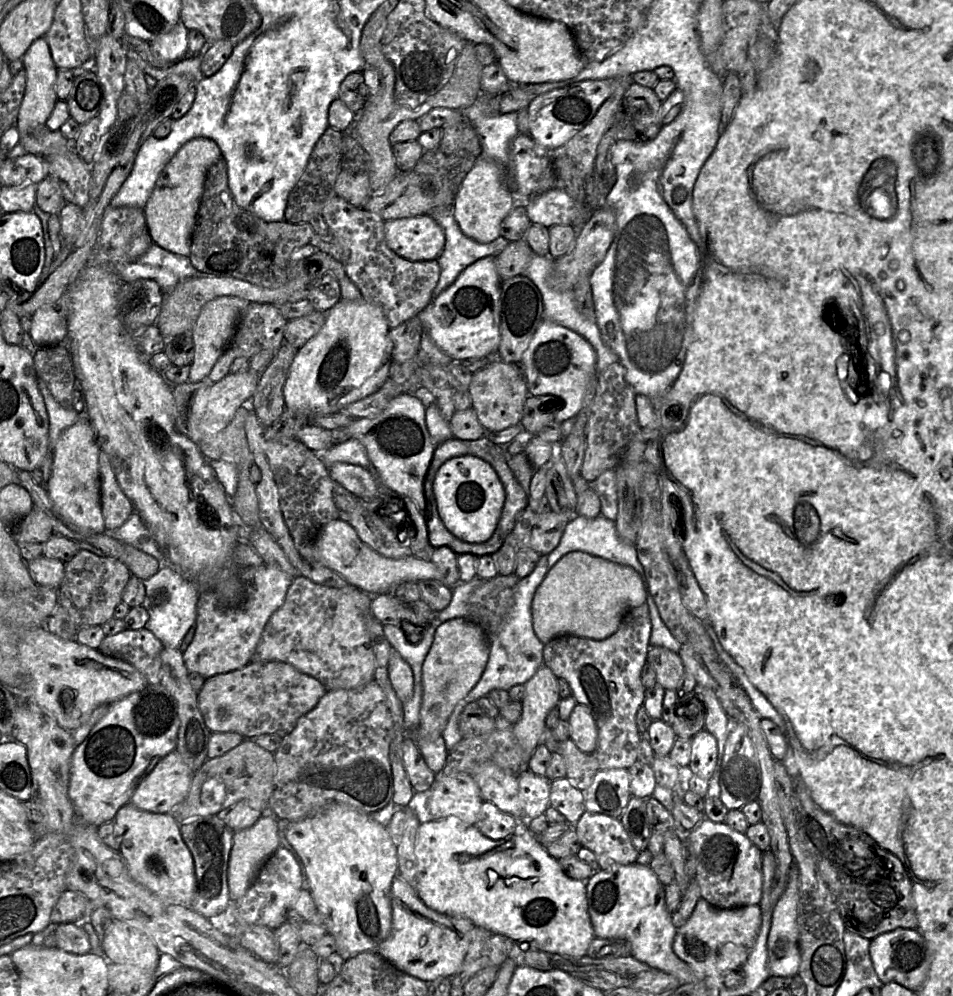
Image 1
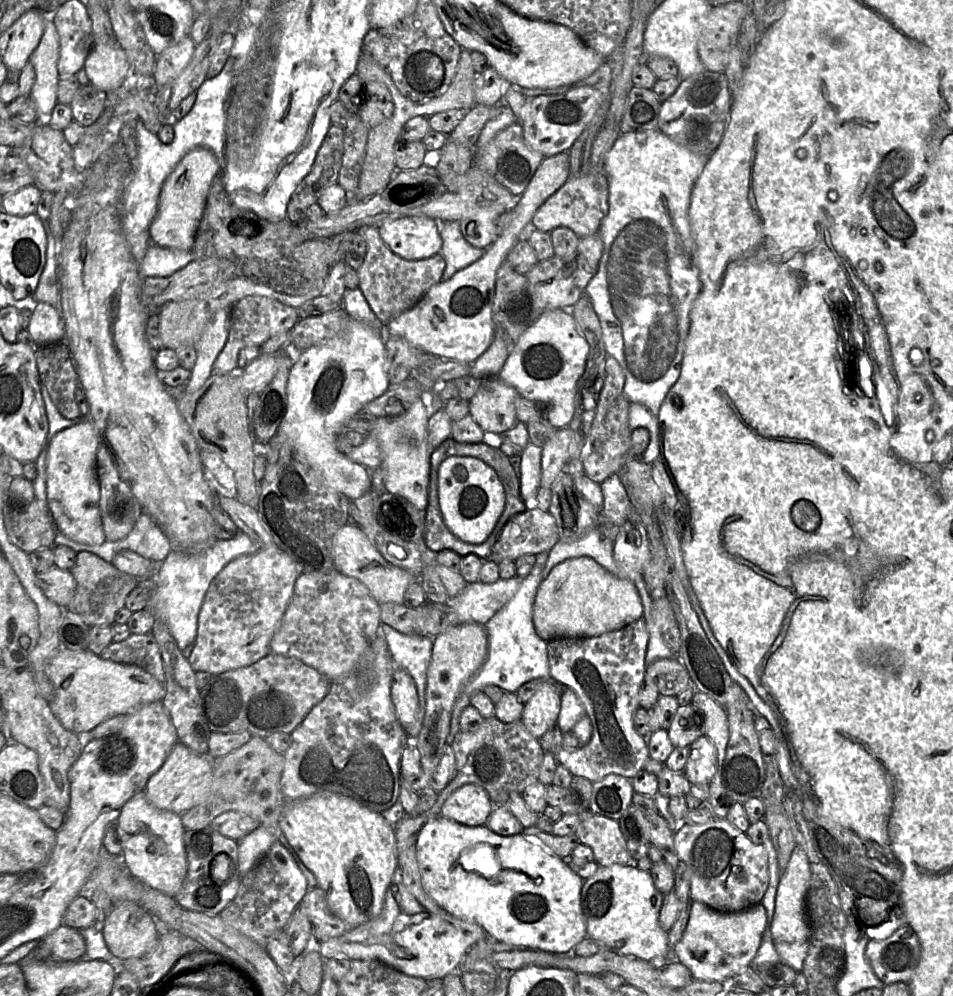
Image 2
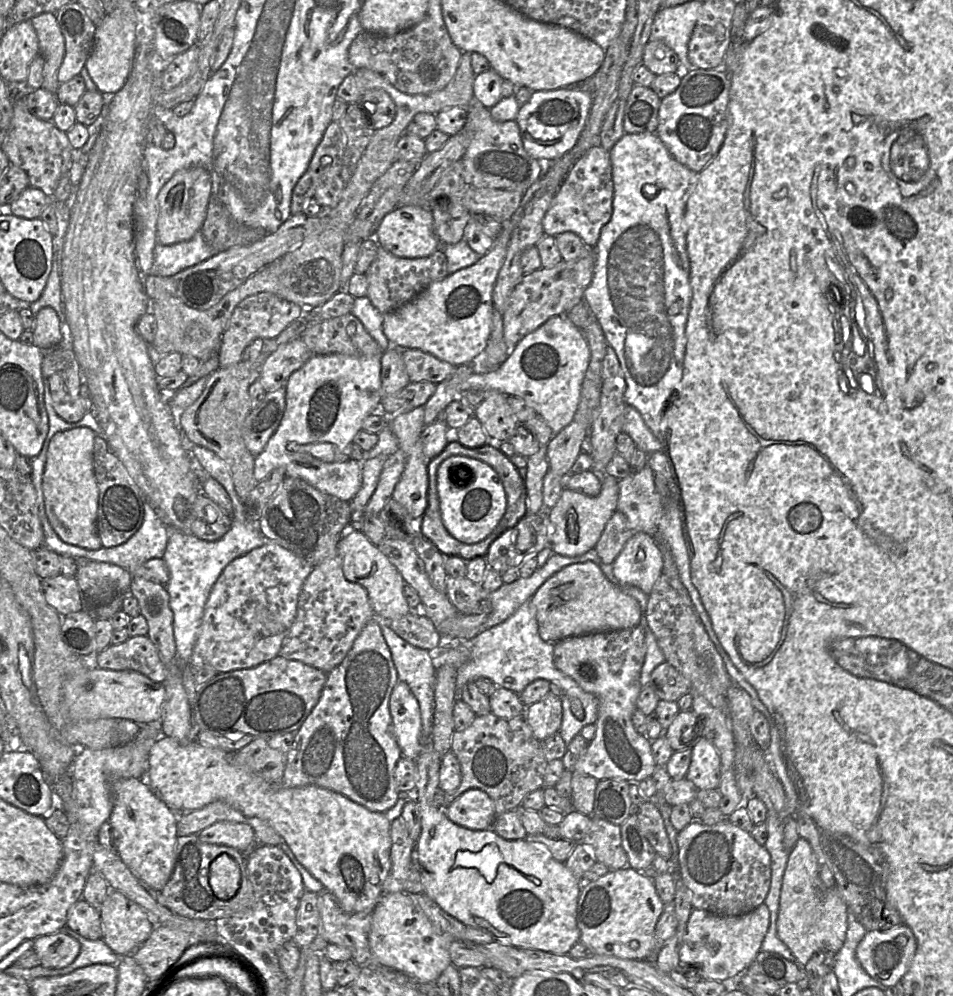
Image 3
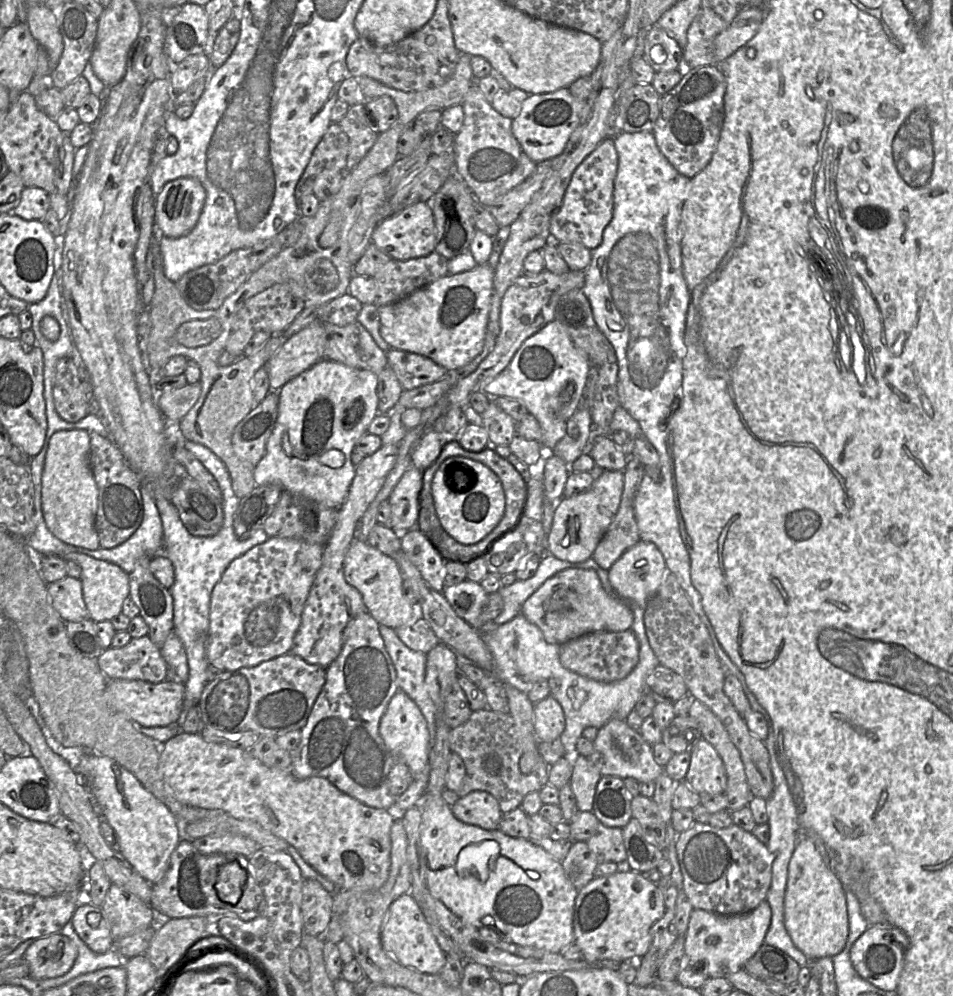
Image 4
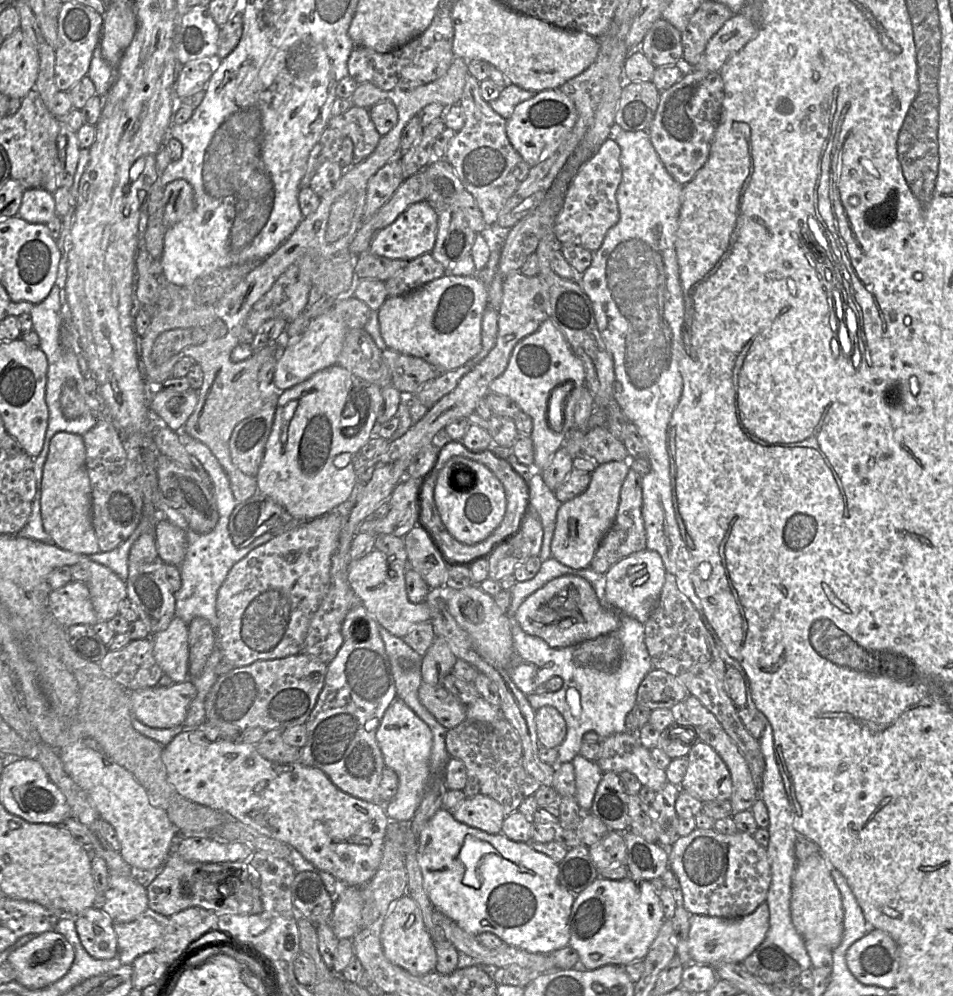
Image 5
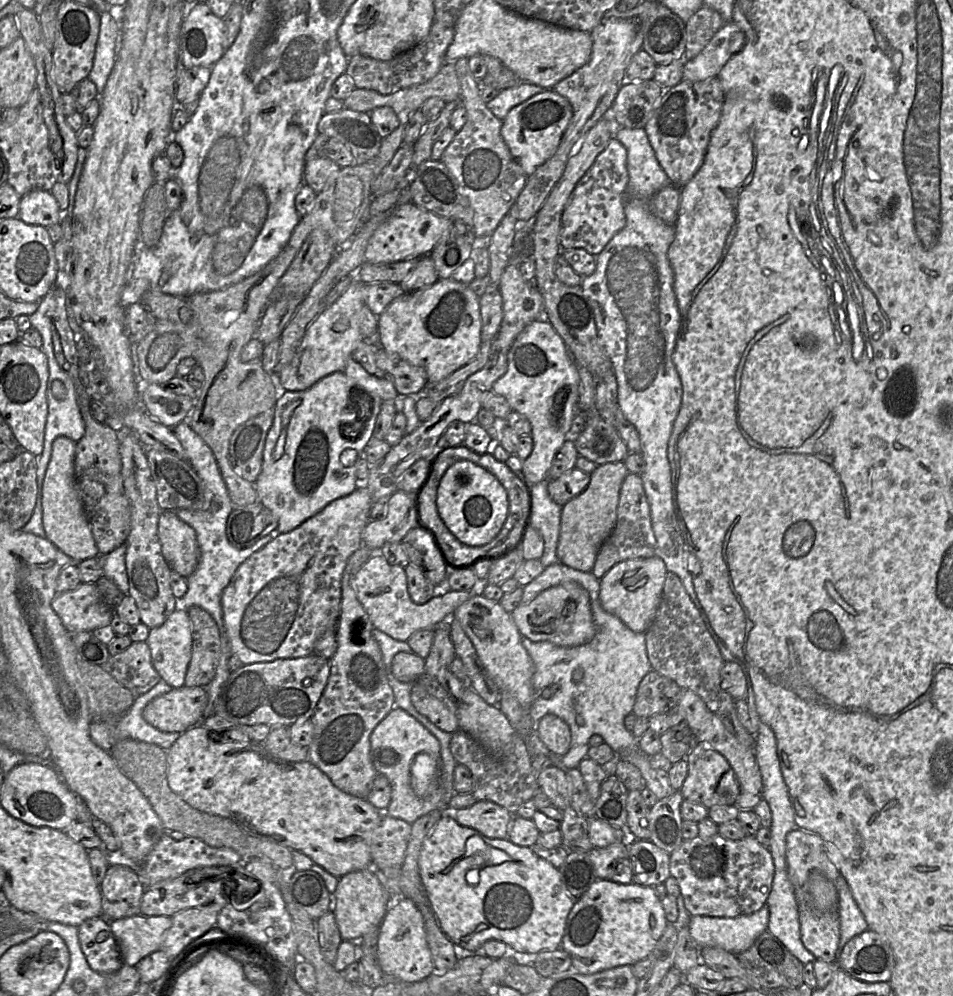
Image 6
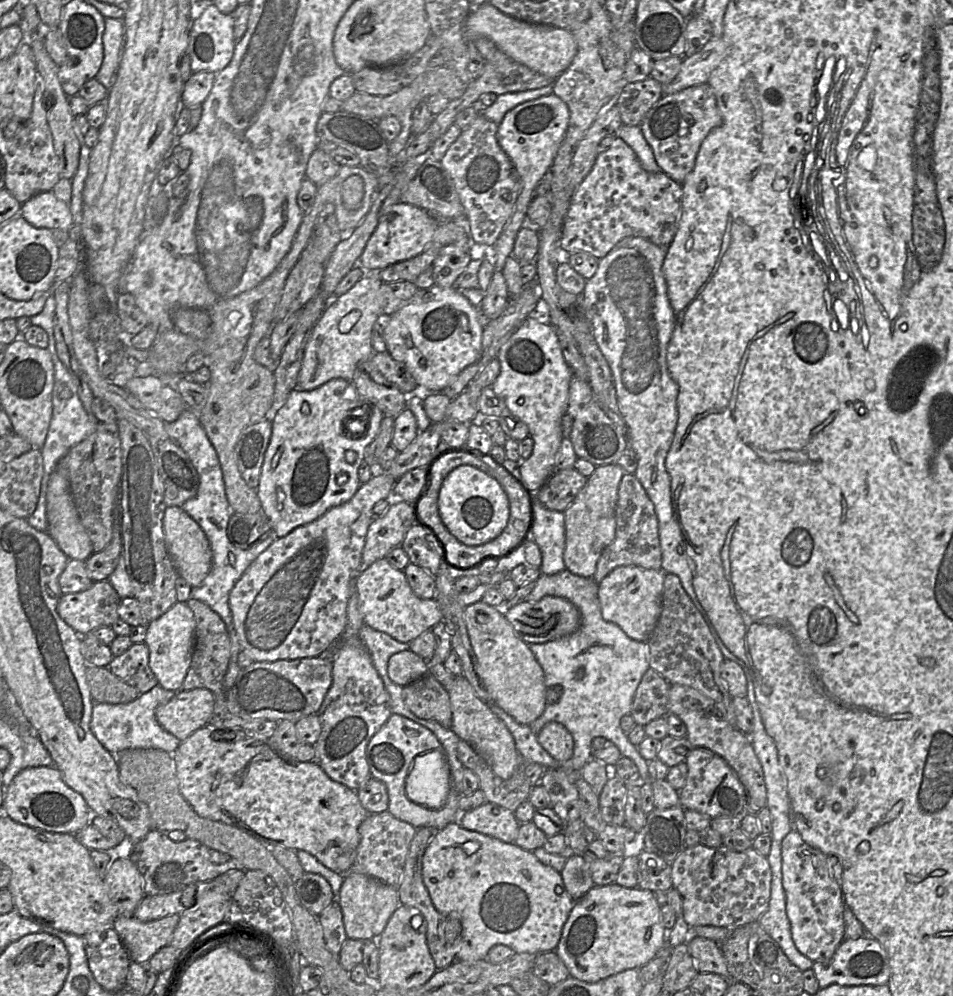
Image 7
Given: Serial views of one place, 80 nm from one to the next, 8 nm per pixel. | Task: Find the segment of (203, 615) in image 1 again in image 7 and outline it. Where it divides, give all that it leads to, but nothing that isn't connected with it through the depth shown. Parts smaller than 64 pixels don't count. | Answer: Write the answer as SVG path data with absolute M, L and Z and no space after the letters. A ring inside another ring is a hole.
M387 473L372 477L368 482L360 484L356 493L347 502L330 508L318 519L295 528L286 536L278 537L245 570L230 592L229 606L242 651L247 651L247 654L254 662L273 662L277 660L294 660L317 656L329 656L331 658L330 648L341 638L346 626L347 605L352 593L353 582L358 574L364 569L362 565L362 552L368 528L373 520L373 507L380 500L385 500L390 497L395 483L396 480Z

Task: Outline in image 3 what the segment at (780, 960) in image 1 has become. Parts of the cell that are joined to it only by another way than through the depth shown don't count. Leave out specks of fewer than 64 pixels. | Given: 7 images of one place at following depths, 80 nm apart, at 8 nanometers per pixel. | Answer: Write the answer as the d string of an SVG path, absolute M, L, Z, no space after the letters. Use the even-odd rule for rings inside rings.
M799 838L790 851L787 865L782 878L779 909L776 921L777 936L789 948L796 958L796 963L804 968L810 958L821 950L838 952L845 941L847 933L847 906L840 897L836 887L827 888L822 883L815 853L809 842Z

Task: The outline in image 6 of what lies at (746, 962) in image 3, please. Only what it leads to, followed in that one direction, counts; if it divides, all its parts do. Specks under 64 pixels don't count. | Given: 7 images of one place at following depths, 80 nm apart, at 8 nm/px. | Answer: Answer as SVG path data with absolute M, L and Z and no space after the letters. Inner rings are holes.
M765 903L758 911L736 918L691 916L689 933L699 948L722 948L734 955L747 950L767 930L769 910Z

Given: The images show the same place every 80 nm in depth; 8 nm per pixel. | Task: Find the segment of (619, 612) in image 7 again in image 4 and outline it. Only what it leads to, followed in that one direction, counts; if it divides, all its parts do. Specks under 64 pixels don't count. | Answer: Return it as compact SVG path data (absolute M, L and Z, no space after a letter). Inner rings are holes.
M640 540L611 566L608 578L619 595L645 610L666 573L666 563L657 546Z

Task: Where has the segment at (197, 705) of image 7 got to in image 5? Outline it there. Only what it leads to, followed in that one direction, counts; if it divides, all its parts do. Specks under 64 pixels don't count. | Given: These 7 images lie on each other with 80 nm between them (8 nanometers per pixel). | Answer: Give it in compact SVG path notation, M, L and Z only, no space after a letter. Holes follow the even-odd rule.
M190 680L169 687L153 687L130 692L131 714L144 725L157 728L181 726L197 694Z

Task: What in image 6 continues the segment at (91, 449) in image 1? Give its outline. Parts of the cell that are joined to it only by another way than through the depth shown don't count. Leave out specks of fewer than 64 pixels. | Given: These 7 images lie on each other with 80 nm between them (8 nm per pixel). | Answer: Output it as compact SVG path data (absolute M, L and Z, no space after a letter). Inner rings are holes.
M57 437L43 480L42 522L46 538L75 562L100 555L89 524L75 476L76 442Z

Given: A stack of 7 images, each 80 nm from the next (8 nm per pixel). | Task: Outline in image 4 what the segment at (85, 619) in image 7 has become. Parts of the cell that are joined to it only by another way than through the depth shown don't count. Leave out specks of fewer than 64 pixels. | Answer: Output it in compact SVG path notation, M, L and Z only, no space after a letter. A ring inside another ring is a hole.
M66 576L47 584L51 604L65 622L77 622L90 618L80 579Z

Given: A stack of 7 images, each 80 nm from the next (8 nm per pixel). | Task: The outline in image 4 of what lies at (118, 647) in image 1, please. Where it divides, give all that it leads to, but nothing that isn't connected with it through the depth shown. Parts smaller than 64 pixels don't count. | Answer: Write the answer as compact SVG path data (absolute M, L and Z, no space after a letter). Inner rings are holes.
M149 635L131 640L123 647L106 648L96 659L108 680L142 680L154 684L167 680L168 665Z

